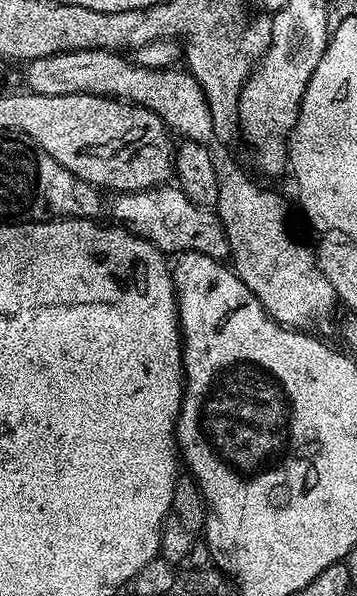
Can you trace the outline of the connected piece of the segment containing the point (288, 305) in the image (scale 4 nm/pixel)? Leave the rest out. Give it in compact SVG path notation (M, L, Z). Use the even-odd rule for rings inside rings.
M84 50L64 52L51 55L46 58L31 60L25 67L27 87L33 94L46 96L64 95L125 95L133 104L143 105L149 111L157 114L163 120L166 127L177 136L187 139L189 142L201 143L209 146L211 160L214 164L215 176L218 177L218 201L215 205L216 214L223 223L226 237L230 245L230 259L236 275L247 285L256 297L258 297L264 310L276 320L290 329L308 329L310 325L328 316L334 305L337 304L337 295L333 291L330 281L324 277L317 265L313 248L302 243L294 237L288 223L288 213L283 201L274 193L259 191L249 181L247 175L238 167L233 157L227 150L228 147L215 141L212 117L209 105L205 99L205 93L197 78L187 70L171 68L141 67L137 63L125 63L123 56L115 52L104 50Z

